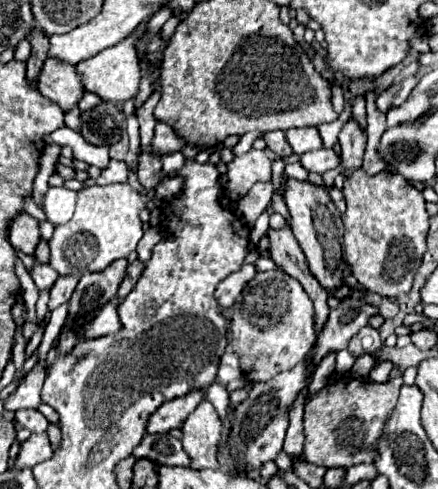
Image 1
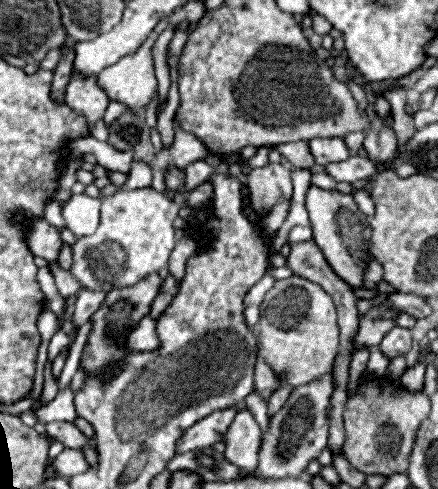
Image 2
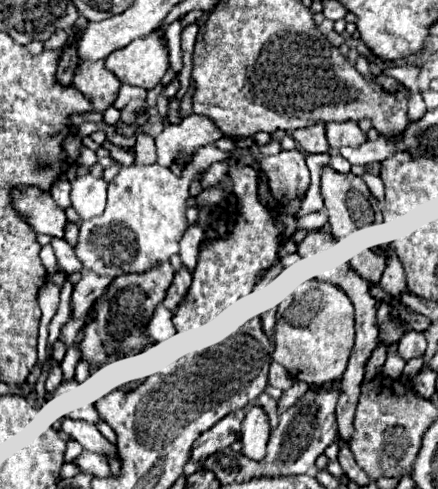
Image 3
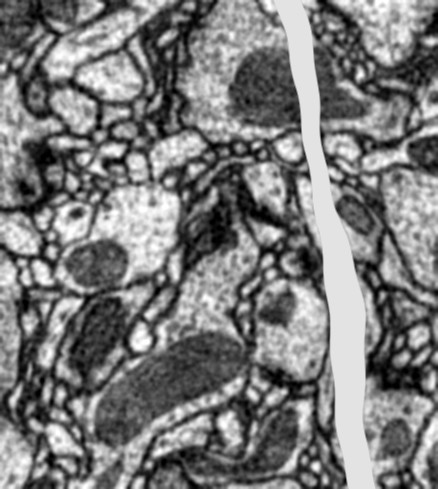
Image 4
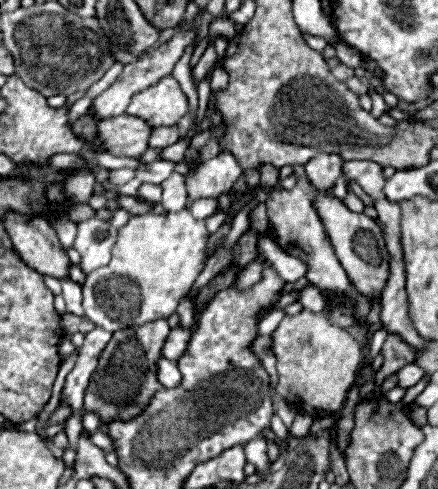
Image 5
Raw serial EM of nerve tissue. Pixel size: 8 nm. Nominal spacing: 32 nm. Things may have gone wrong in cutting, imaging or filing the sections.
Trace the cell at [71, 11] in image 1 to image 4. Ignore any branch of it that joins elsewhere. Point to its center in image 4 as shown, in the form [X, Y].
[67, 4]

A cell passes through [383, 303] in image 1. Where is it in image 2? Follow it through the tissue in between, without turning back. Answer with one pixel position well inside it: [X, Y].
[419, 308]

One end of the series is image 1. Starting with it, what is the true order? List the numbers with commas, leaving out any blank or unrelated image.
1, 2, 3, 4, 5

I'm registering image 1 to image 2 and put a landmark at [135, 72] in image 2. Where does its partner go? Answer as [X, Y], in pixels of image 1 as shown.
[117, 64]

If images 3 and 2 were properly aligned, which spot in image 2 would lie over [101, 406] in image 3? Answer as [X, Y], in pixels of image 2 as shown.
[82, 404]

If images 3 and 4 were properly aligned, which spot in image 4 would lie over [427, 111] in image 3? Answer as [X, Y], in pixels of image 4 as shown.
[424, 125]

